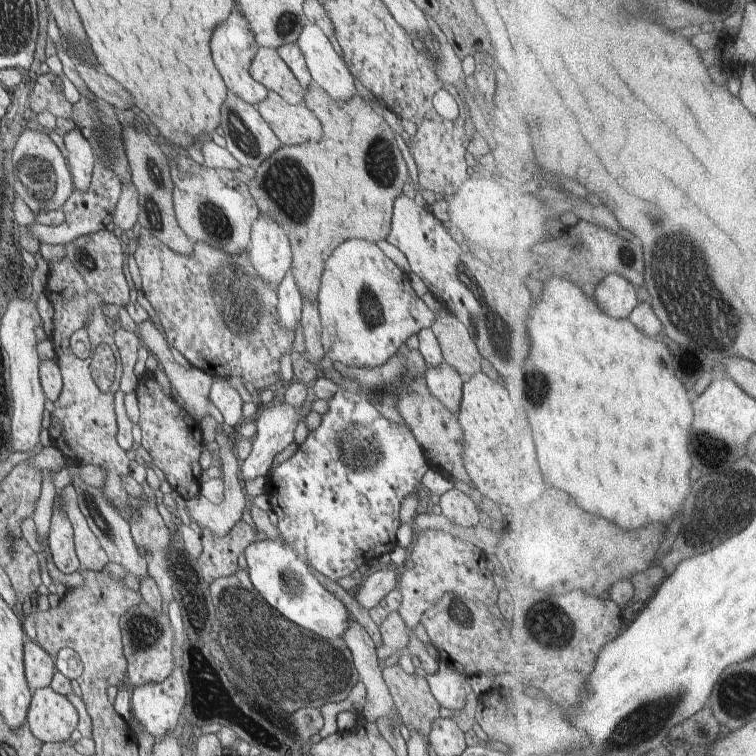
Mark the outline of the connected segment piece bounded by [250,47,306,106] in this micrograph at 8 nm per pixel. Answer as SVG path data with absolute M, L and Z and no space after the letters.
M260 47L250 65L250 74L254 80L263 84L269 91L279 94L291 105L304 103L306 90L282 60L277 49Z

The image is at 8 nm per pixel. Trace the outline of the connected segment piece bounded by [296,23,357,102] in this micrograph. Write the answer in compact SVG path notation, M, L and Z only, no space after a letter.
M307 23L296 43L304 55L315 85L334 100L342 102L357 93L354 77L343 57L338 55L326 34L316 24Z

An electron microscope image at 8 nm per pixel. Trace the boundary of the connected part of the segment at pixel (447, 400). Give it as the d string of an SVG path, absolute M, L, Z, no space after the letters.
M444 361L440 366L429 367L424 378L430 394L438 398L452 414L458 415L464 384L458 370Z

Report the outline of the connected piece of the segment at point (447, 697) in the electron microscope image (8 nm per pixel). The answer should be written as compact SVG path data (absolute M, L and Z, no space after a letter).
M439 662L438 672L425 676L440 707L450 710L460 710L466 706L467 694L463 687L467 683L466 678L463 671L447 662Z

